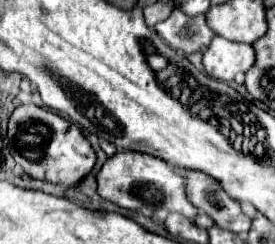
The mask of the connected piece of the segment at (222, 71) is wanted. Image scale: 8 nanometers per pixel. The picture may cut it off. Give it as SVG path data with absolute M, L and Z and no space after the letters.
M214 37L204 51L204 69L210 77L232 81L238 73L246 73L254 63L254 49L246 43L232 43L224 37Z

